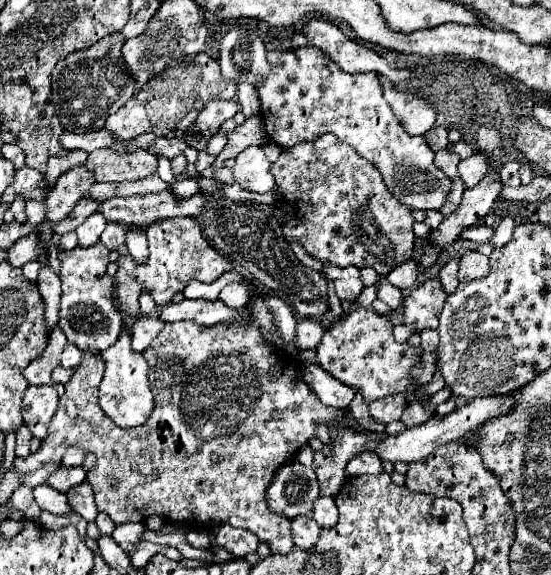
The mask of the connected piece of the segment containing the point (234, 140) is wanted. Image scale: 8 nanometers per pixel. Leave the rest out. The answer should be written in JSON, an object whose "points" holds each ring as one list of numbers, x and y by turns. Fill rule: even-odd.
{"points":[[259,114,249,116,241,126,237,126,233,132,227,134,227,146,225,150,217,156,217,162,213,164,213,168,221,168,223,162,231,156,237,156,239,152,243,152,249,146,261,146,269,142,267,134,265,134,265,124,263,118]]}

